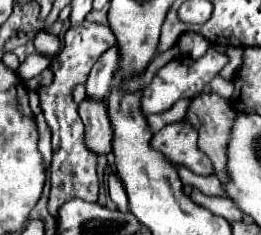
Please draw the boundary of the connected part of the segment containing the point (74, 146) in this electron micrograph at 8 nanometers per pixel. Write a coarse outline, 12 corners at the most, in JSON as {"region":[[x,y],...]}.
{"region":[[106,24],[68,28],[38,90],[52,128],[48,210],[98,200],[96,156],[72,90],[114,46]]}

